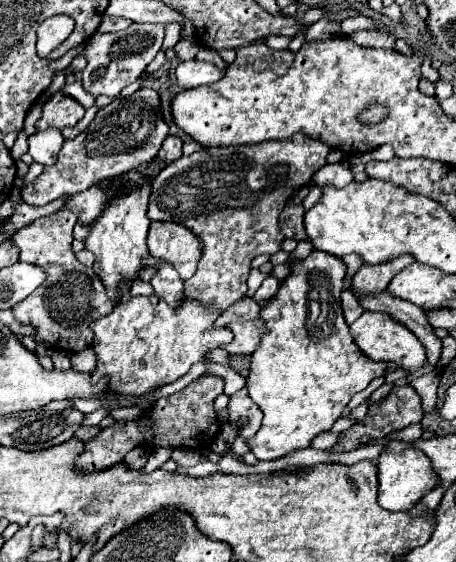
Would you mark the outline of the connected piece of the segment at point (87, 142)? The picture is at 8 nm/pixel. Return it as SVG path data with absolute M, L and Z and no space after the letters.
M142 88L130 98L114 100L112 104L100 108L86 132L64 142L56 164L46 166L34 184L26 184L22 188L22 200L30 206L44 206L60 196L84 192L90 186L120 176L132 168L144 168L144 164L158 154L166 136L168 124L162 120L160 100L154 90Z

